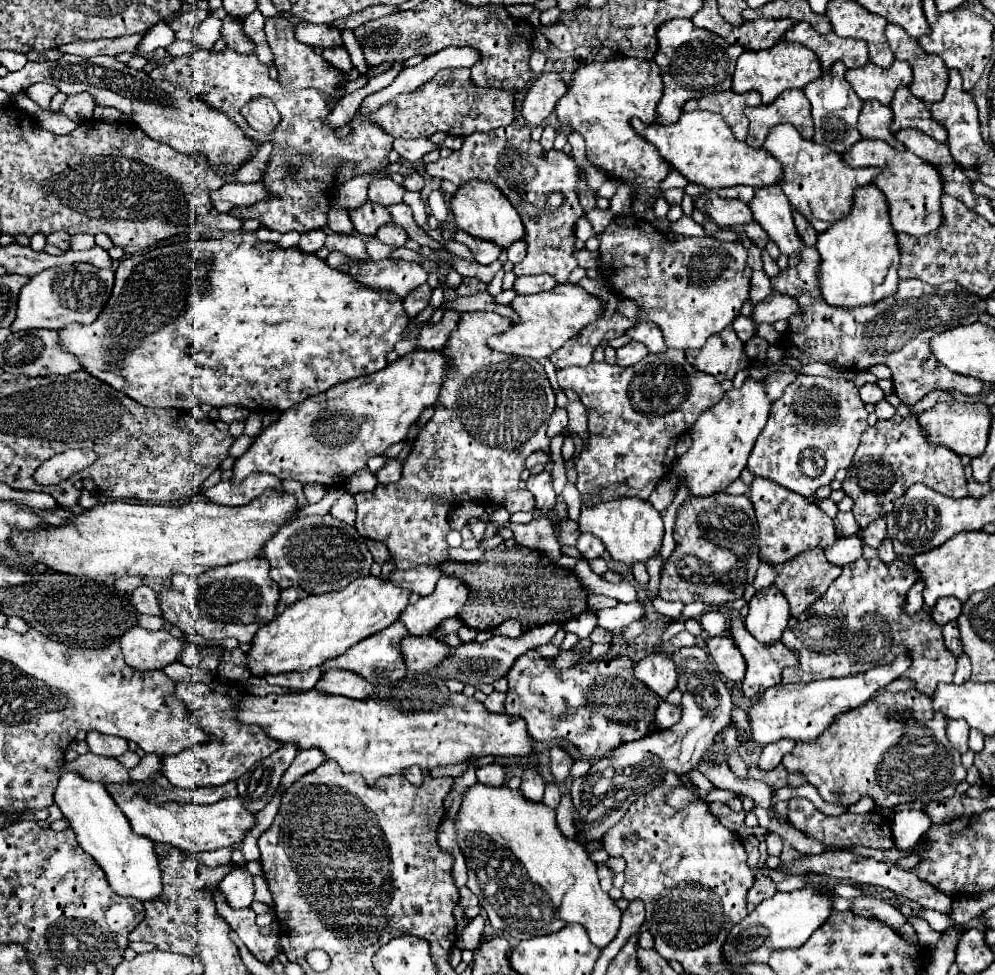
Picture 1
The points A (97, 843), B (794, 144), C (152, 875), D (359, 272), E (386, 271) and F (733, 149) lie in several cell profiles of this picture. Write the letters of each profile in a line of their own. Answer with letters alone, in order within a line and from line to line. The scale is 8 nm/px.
A C
B
D E
F

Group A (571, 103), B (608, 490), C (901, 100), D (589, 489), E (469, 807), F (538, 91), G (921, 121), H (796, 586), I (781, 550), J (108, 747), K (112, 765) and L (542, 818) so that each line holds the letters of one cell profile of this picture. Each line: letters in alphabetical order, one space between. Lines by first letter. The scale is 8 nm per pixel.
A
B D
C G
E L
F
H
I
J
K

